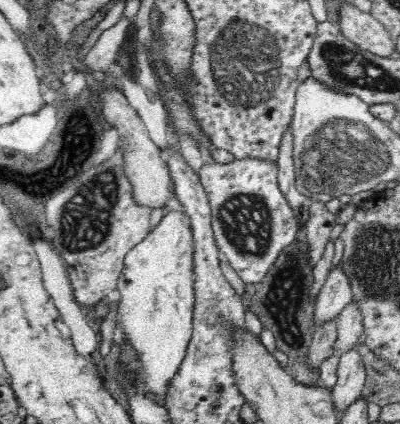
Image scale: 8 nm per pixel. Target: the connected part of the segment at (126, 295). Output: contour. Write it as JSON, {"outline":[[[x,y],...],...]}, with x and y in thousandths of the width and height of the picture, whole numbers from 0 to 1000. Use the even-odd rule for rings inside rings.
{"outline":[[[460,488],[428,493],[343,571],[313,604],[310,639],[293,682],[300,710],[293,731],[288,795],[318,797],[348,825],[353,892],[373,920],[403,943],[420,899],[443,880],[480,792],[485,717],[488,566],[475,514]]]}

